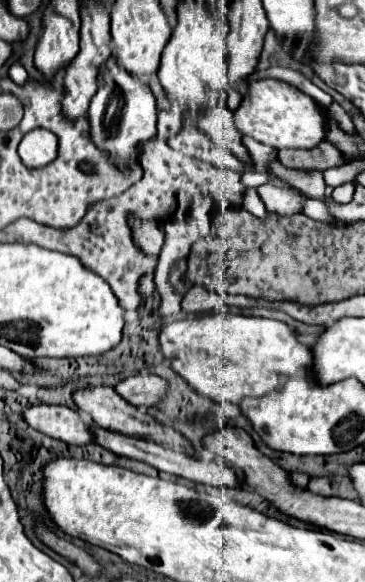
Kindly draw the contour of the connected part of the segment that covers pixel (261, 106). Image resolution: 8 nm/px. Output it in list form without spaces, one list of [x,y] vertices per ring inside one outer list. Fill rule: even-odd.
[[[265,78],[265,80],[255,80],[249,84],[249,94],[241,100],[239,108],[233,112],[235,128],[245,134],[255,138],[257,142],[271,146],[275,150],[281,148],[313,148],[323,140],[323,112],[309,96],[299,92],[287,82],[275,80],[275,78]]]

